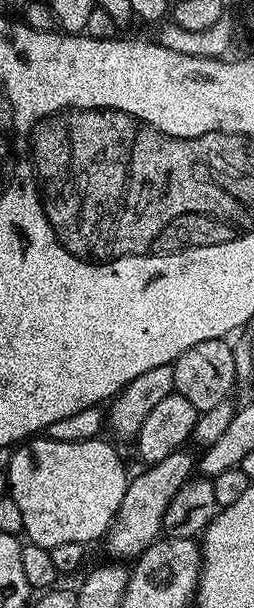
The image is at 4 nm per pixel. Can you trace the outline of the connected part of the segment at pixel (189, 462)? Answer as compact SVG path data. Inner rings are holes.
M178 450L163 458L158 464L146 467L130 479L127 490L123 494L123 502L119 502L119 510L115 514L109 531L103 537L103 545L117 562L129 562L146 552L162 535L167 506L175 492L185 485L195 472L195 456L186 450Z

